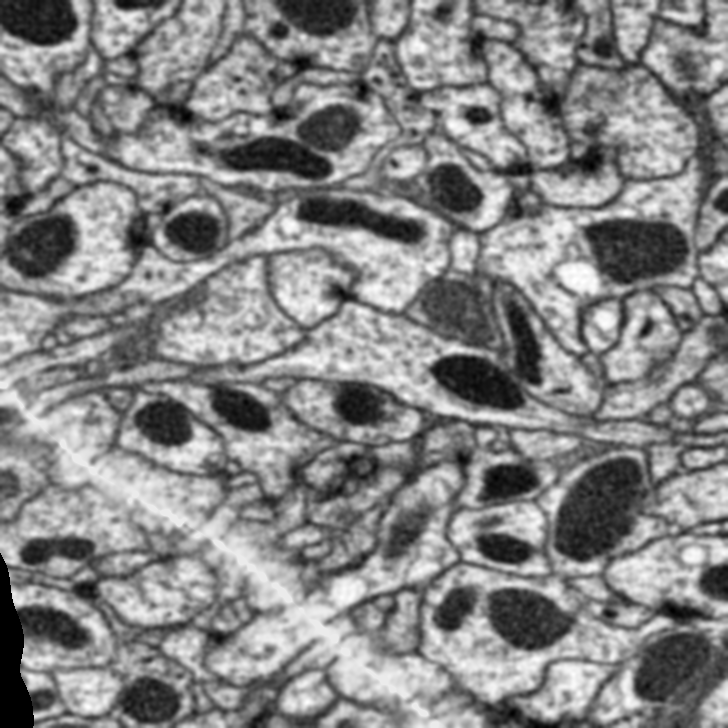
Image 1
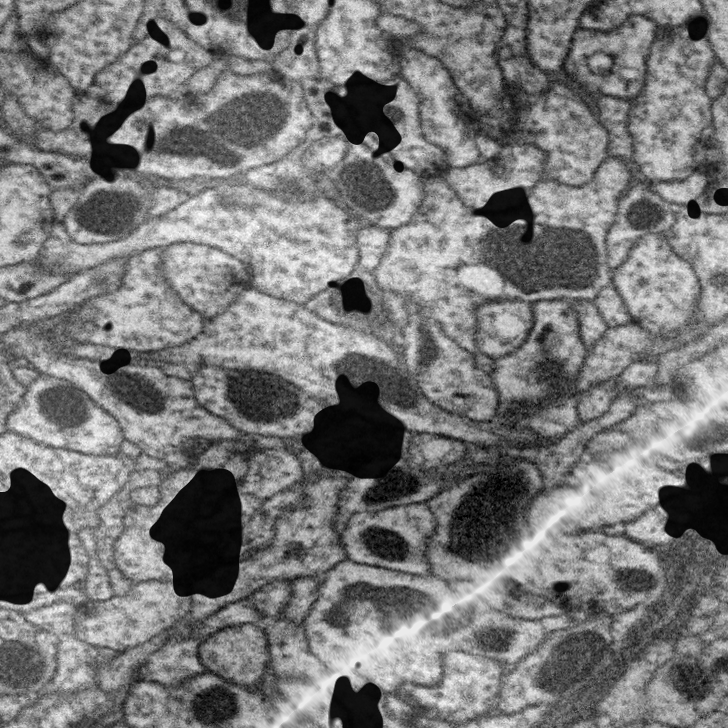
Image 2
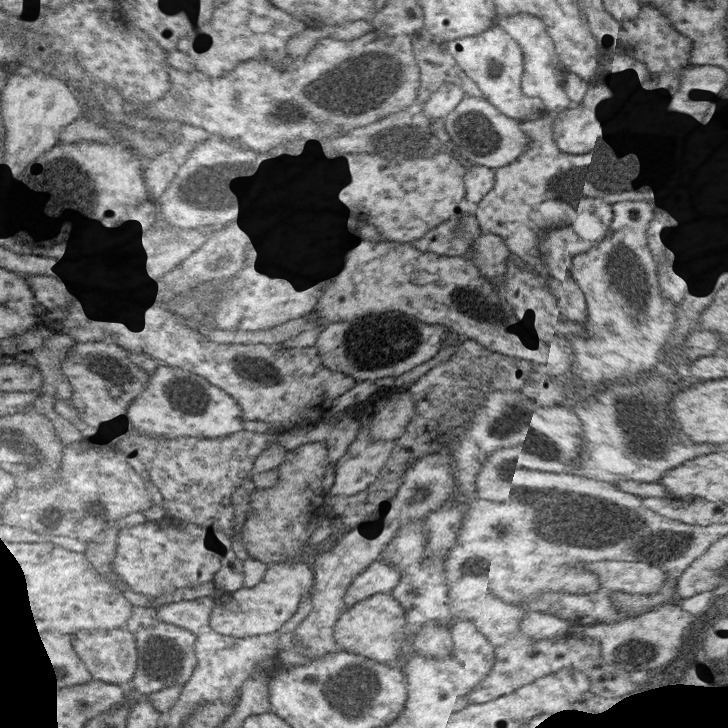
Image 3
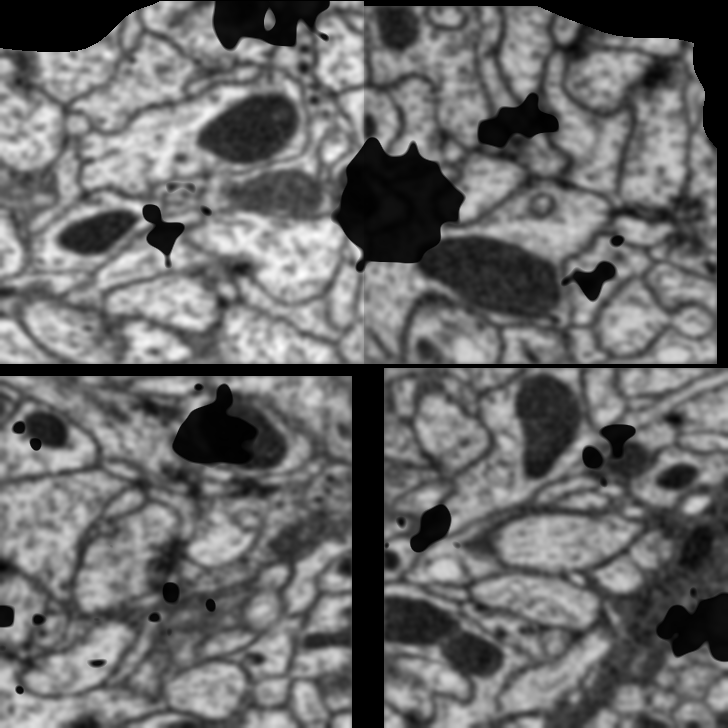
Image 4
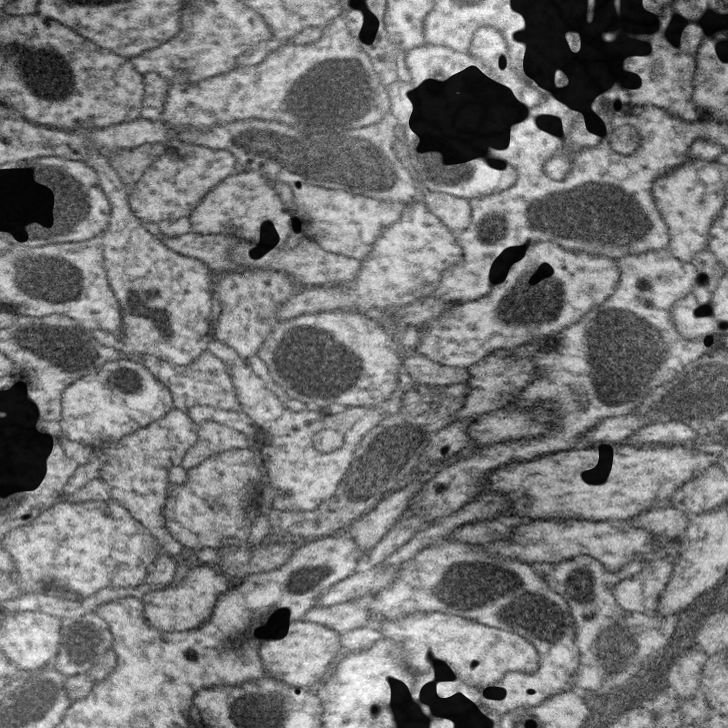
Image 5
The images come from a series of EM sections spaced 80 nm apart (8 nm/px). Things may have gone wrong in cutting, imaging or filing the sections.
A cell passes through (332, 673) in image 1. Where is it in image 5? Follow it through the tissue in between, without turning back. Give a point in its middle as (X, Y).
(299, 653)

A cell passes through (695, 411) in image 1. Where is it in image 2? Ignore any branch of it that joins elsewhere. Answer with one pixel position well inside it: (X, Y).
(593, 402)

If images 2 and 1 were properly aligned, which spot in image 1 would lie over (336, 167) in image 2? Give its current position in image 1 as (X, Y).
(425, 171)

